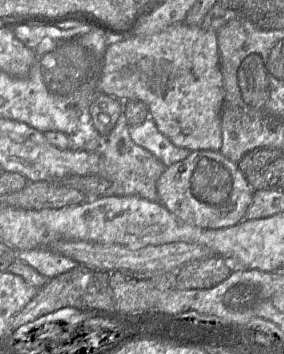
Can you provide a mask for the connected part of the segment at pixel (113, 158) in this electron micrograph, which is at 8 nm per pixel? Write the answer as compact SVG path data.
M122 102L122 113L120 114L120 116L117 120L117 123L116 123L115 127L113 128L113 130L108 135L98 135L95 138L91 139L90 141L86 142L84 144L83 150L98 154L100 156L99 173L97 173L95 175L99 175L102 178L108 180L114 186L114 195L116 195L116 196L136 195L136 196L142 197L142 198L144 198L148 201L151 201L151 202L159 202L159 196L157 193L157 181L159 180L161 174L165 171L165 169L167 167L165 167L164 164L159 159L157 159L152 153L150 153L146 149L136 145L133 142L133 140L131 139L131 137L129 135L129 125L126 121L124 113L123 113L123 102Z

